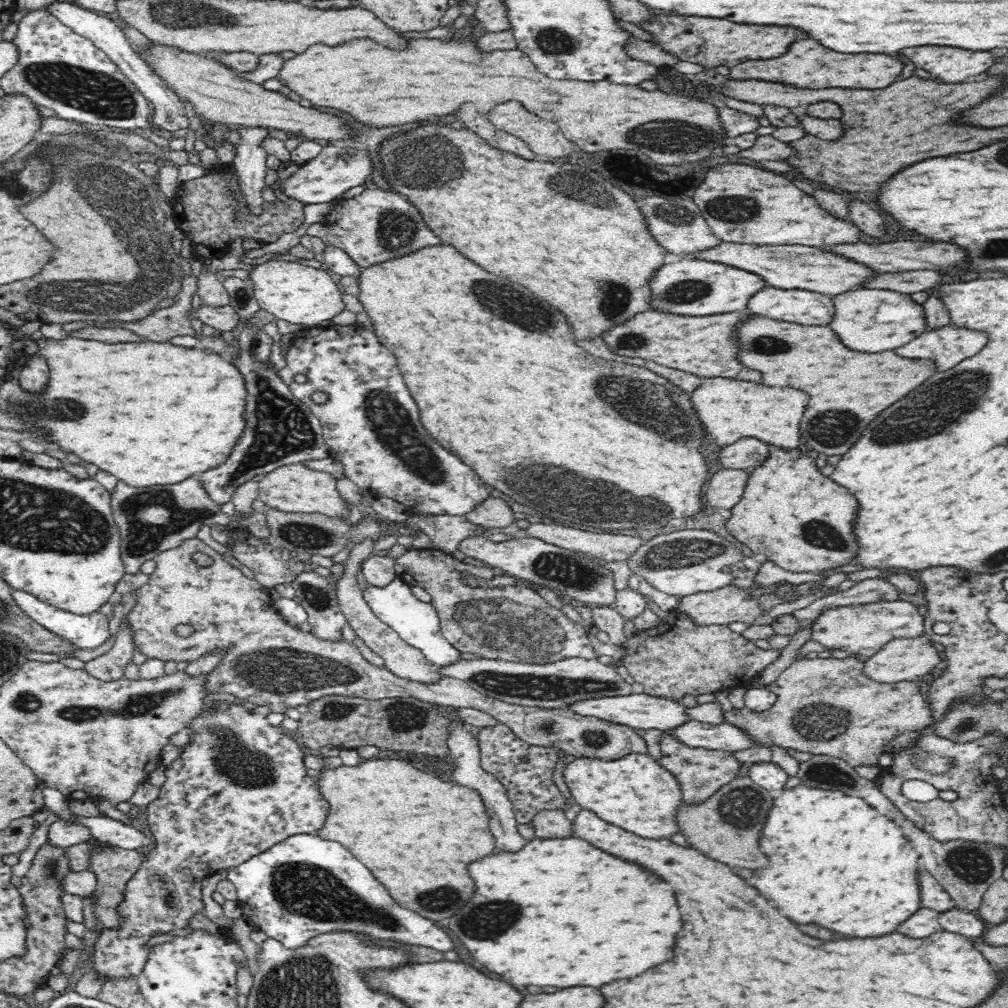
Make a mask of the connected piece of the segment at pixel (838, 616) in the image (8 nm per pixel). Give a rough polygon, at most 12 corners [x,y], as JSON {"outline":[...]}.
{"outline":[[898,599],[828,606],[808,624],[770,625],[865,660],[890,641],[924,636],[917,605]]}

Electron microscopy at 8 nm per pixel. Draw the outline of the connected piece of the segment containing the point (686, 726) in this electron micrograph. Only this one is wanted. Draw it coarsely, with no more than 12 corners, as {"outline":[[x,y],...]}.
{"outline":[[687,720],[666,735],[690,749],[742,750],[753,746],[724,722]]}

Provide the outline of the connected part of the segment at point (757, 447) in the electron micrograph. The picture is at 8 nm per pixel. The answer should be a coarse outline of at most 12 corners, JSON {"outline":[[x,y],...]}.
{"outline":[[744,438],[718,452],[722,468],[748,470],[768,454],[768,446]]}

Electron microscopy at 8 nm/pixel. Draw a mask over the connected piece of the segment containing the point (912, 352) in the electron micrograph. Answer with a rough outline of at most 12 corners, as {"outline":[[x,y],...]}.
{"outline":[[950,325],[894,354],[946,372],[986,346],[986,334]]}

